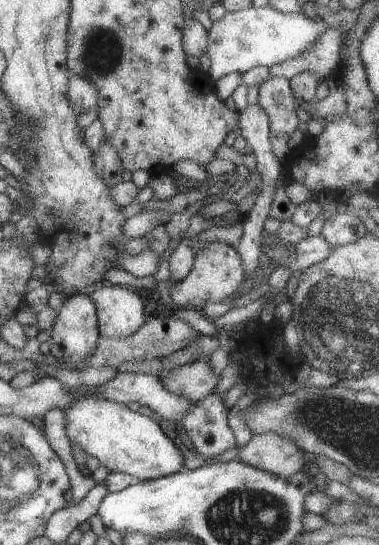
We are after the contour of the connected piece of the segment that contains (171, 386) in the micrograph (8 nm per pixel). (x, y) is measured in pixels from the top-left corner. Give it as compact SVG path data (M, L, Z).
M196 360L192 364L180 366L170 372L161 382L164 390L199 402L202 398L214 393L222 374L217 374L212 369L212 363Z

